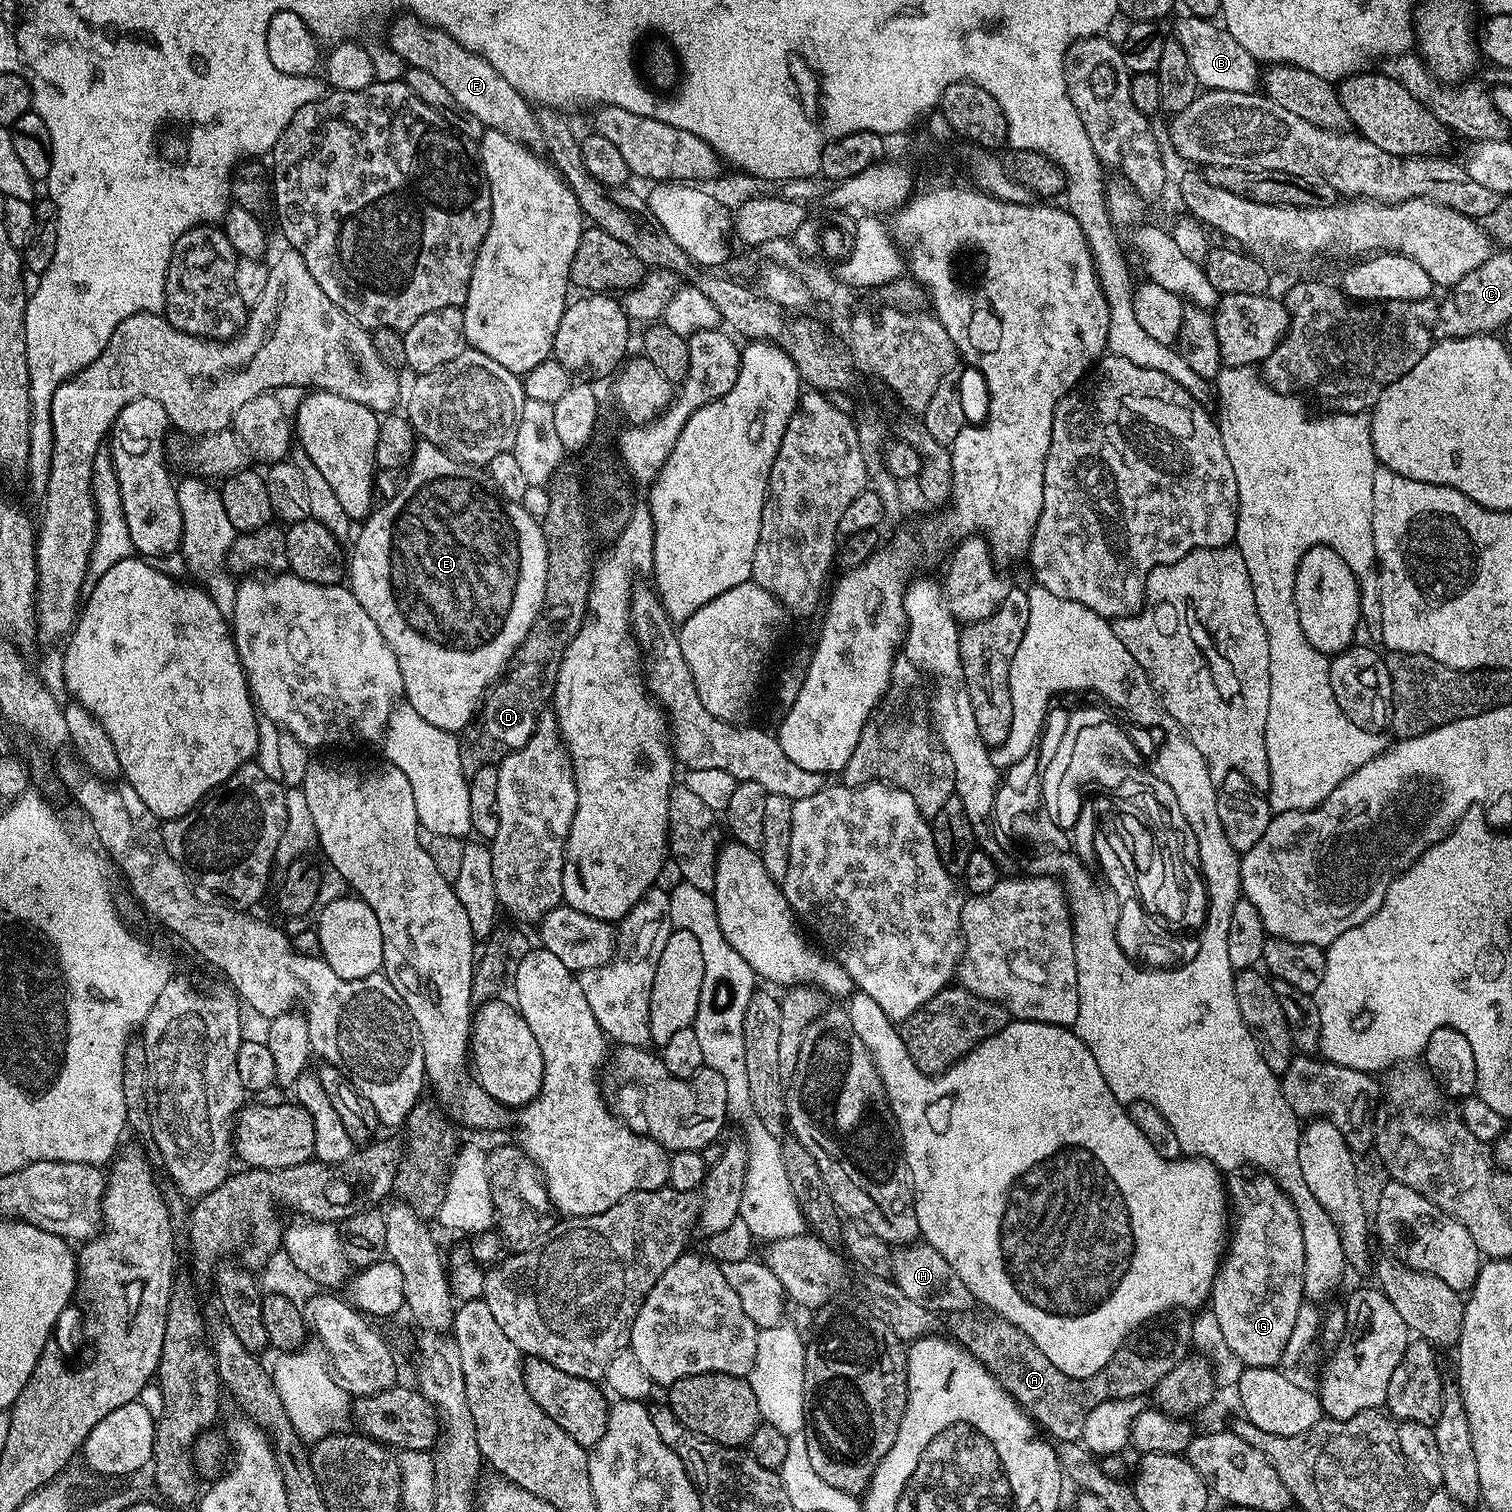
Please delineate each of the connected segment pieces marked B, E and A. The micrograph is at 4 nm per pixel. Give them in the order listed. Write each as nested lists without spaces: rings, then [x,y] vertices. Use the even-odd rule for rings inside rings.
[[[1184,14],[1181,17],[1176,24],[1174,38],[1186,54],[1186,62],[1190,62],[1190,70],[1194,72],[1194,78],[1201,89],[1213,88],[1214,90],[1234,90],[1235,92],[1257,91],[1258,85],[1261,83],[1261,65],[1239,42],[1234,42],[1234,38],[1228,33],[1227,28],[1203,16]]]
[[[421,439],[412,455],[412,463],[406,469],[406,475],[408,477],[405,478],[404,485],[363,521],[364,529],[361,532],[359,529],[355,533],[356,545],[350,548],[346,580],[354,598],[362,602],[362,610],[366,610],[366,614],[374,618],[374,626],[382,630],[382,638],[386,638],[390,650],[394,650],[394,658],[398,658],[398,670],[402,670],[404,683],[403,699],[410,706],[414,706],[414,710],[418,710],[418,714],[422,714],[426,722],[438,726],[438,730],[460,734],[472,723],[484,695],[504,675],[505,668],[512,663],[513,656],[520,649],[520,643],[530,634],[531,627],[539,618],[546,594],[548,547],[541,521],[537,517],[535,520],[524,509],[526,507],[523,503],[505,500],[483,467],[457,460],[429,440]]]
[[[973,1310],[947,1313],[946,1320],[951,1339],[962,1345],[978,1363],[988,1366],[988,1373],[1053,1441],[1076,1442],[1083,1434],[1086,1416],[1096,1406],[1107,1400],[1140,1398],[1143,1392],[1144,1395],[1151,1393],[1153,1386],[1189,1355],[1194,1320],[1188,1316],[1191,1315],[1187,1311],[1173,1310],[1149,1320],[1121,1344],[1098,1374],[1085,1380],[1062,1374],[1062,1370],[1058,1370],[1058,1366],[1054,1366],[1054,1362],[1050,1362],[1050,1358],[1046,1358],[1046,1354],[1018,1330],[1018,1326],[1006,1322],[1001,1316]]]

